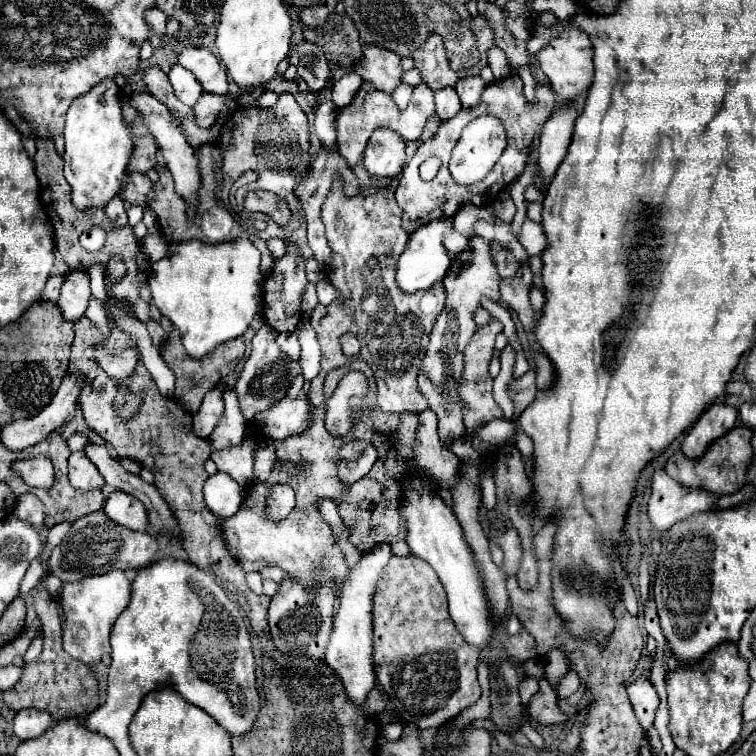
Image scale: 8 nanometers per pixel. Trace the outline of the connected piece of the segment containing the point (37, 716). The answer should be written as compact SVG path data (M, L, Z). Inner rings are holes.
M34 708L24 709L16 714L13 729L15 729L15 735L25 741L25 739L39 737L53 723L55 723L55 717L51 717L47 711Z

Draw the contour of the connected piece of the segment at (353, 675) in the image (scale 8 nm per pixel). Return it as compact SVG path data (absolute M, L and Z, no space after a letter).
M381 543L381 547L373 547L373 551L361 553L359 563L347 571L345 583L341 587L339 595L339 607L333 617L333 631L327 643L327 653L325 661L337 671L341 677L347 697L353 705L361 707L365 703L365 697L369 691L375 687L375 671L373 671L373 657L371 657L371 639L373 639L373 625L371 625L371 603L373 603L373 593L375 585L379 581L379 573L383 571L385 563L391 557L391 547L389 543Z

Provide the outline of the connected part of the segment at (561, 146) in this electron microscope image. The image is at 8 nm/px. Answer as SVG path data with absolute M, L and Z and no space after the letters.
M575 101L565 103L559 107L557 113L551 115L551 119L543 125L541 137L539 137L539 147L537 147L537 167L539 167L539 179L541 187L539 191L545 193L547 185L551 183L553 173L557 173L557 167L567 155L567 147L571 143L573 127L577 119L577 109Z

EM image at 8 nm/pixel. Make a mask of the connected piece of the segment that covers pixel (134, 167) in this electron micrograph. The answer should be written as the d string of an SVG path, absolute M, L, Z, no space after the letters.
M135 135L133 137L133 155L129 161L129 171L147 173L157 165L157 145L153 135Z

